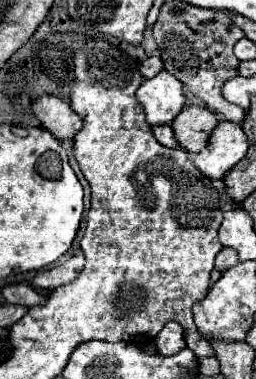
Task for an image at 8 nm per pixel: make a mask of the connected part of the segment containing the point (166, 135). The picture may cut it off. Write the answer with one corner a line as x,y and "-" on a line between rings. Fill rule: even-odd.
157,124
157,126
153,126
153,134
155,134
157,142
163,144
163,146
167,146
167,148
175,148
177,146
177,142
173,138
173,130
171,130
169,124

